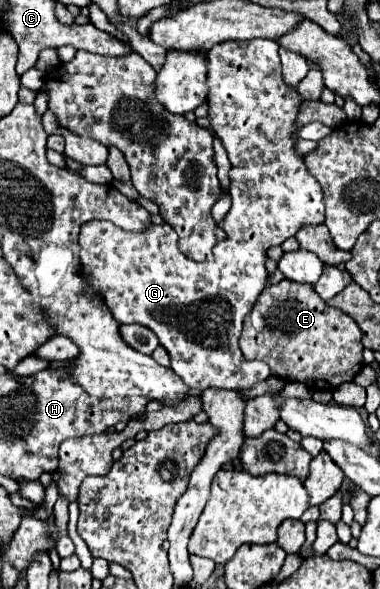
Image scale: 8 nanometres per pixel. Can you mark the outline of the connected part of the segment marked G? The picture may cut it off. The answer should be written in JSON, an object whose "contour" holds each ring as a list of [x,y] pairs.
{"contour":[[[250,39],[250,41],[222,41],[218,45],[214,45],[210,51],[208,51],[208,75],[206,75],[206,81],[208,81],[208,121],[210,121],[210,129],[214,131],[214,135],[222,141],[226,153],[228,153],[228,159],[232,163],[230,167],[230,197],[232,197],[232,209],[228,211],[228,215],[224,217],[222,221],[222,229],[226,231],[226,241],[220,241],[216,243],[214,247],[214,261],[204,261],[204,263],[196,263],[188,257],[184,257],[180,251],[178,251],[178,237],[176,237],[176,231],[170,227],[170,225],[150,225],[150,229],[144,229],[144,231],[124,231],[120,229],[118,225],[114,225],[112,221],[90,221],[86,225],[82,225],[80,229],[80,265],[82,265],[82,277],[86,277],[86,283],[90,285],[90,289],[94,289],[94,293],[98,293],[104,301],[106,301],[106,307],[110,309],[112,317],[118,321],[118,323],[140,323],[140,325],[146,325],[148,329],[152,329],[160,341],[160,345],[168,351],[170,355],[170,369],[174,369],[174,373],[190,387],[190,389],[196,389],[196,391],[204,391],[208,387],[216,387],[216,389],[242,389],[242,387],[250,387],[258,381],[264,381],[268,379],[272,373],[270,373],[270,367],[268,363],[262,363],[262,361],[246,361],[242,357],[242,351],[238,347],[238,337],[240,337],[240,331],[242,331],[242,321],[244,317],[248,315],[248,311],[254,307],[254,301],[258,299],[258,295],[262,293],[264,285],[268,283],[268,273],[266,273],[266,267],[264,267],[264,259],[266,259],[266,251],[274,245],[282,245],[286,239],[294,237],[298,229],[302,229],[304,225],[318,225],[318,223],[324,223],[324,195],[322,195],[322,189],[316,181],[316,177],[310,175],[310,171],[306,169],[306,163],[304,163],[304,157],[296,151],[296,131],[300,129],[296,117],[298,117],[298,111],[300,111],[300,105],[302,105],[302,95],[298,93],[298,89],[290,89],[290,85],[286,85],[282,81],[282,69],[280,69],[280,55],[278,55],[278,43],[272,41],[272,39]]]}

